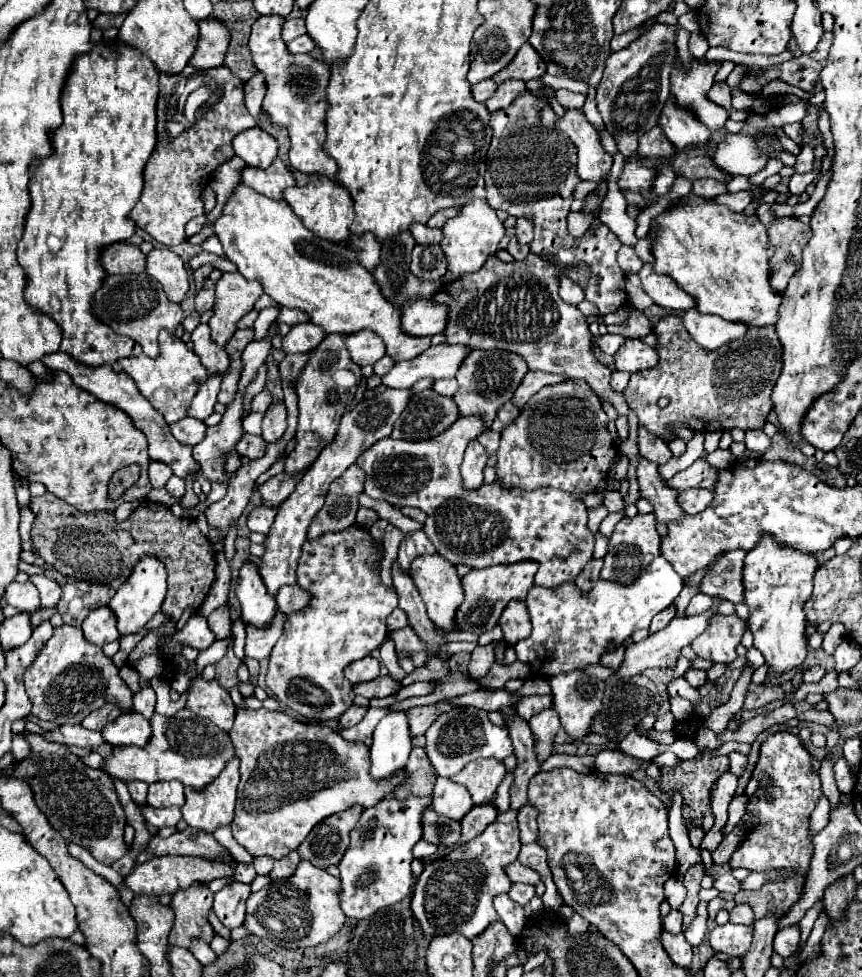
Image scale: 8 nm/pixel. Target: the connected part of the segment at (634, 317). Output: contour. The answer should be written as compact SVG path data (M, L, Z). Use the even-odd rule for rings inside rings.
M630 311L630 325L610 325L608 327L612 333L626 333L630 337L646 337L648 333L652 333L652 323L648 321L648 317L644 315L644 311Z

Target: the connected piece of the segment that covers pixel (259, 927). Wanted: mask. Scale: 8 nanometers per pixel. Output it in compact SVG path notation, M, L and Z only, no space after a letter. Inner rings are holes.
M300 861L292 877L286 881L272 881L268 887L248 897L244 927L256 937L276 941L278 945L288 945L288 949L324 943L342 929L346 919L340 909L338 889L340 881L328 871L316 869L308 861Z

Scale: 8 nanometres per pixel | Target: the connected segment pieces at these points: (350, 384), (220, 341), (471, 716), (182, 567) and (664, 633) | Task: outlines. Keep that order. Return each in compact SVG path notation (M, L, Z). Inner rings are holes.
M326 335L320 347L310 353L310 361L306 369L302 369L296 393L298 393L298 429L296 429L296 447L288 453L284 469L290 475L306 471L320 451L336 437L338 421L354 401L356 387L362 379L360 367L352 363L350 353L344 345L344 335Z
M224 273L216 283L216 305L210 319L212 341L220 347L226 347L230 337L236 331L236 323L246 315L256 299L262 295L260 281L248 281L240 273Z
M472 707L452 709L426 731L426 753L438 775L452 777L472 759L480 759L480 757L506 759L508 755L512 755L512 743L508 737L508 729L504 729L504 725L492 725L488 721L486 711Z
M44 493L42 497L30 499L30 509L36 515L30 533L32 545L36 553L62 575L118 589L128 579L130 571L134 569L134 565L140 561L142 555L154 553L164 561L168 571L168 593L162 605L162 613L168 617L168 623L150 631L132 649L132 653L128 655L130 661L154 655L158 651L160 637L172 635L180 615L186 609L198 611L204 597L210 591L216 567L214 559L216 553L212 549L212 543L200 533L194 519L176 517L164 505L146 501L130 515L130 519L116 521L112 511L82 513L72 505L68 505L66 501L52 497L52 493ZM38 509L42 511L38 513Z
M714 601L714 607L710 609L710 613L706 613L704 617L674 617L662 631L658 633L652 633L648 639L640 641L640 643L632 643L628 645L626 649L626 657L624 657L624 663L620 665L620 669L616 671L616 679L630 679L638 673L642 673L644 669L650 669L650 667L676 667L676 661L678 661L678 655L680 655L680 649L690 645L702 631L704 631L704 625L708 625L708 617L712 617L712 613L718 613L716 607L718 607L720 601Z

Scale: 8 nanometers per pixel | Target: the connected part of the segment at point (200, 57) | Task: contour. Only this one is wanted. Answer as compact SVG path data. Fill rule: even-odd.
M206 17L200 21L200 41L198 49L192 57L192 65L196 69L220 67L226 55L226 47L230 43L230 31L224 21L216 17Z

